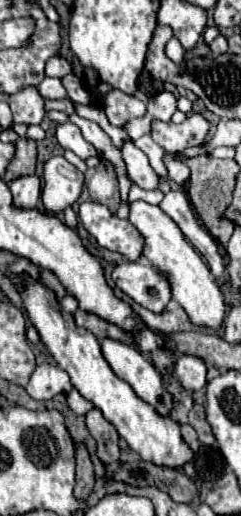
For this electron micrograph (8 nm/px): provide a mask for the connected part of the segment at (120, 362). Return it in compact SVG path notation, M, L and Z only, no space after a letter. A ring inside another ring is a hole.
M101 339L99 345L113 373L127 381L143 401L151 403L163 415L173 411L173 397L163 387L161 375L133 345L117 339Z

